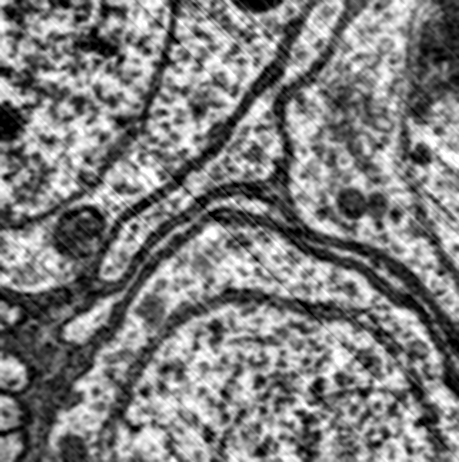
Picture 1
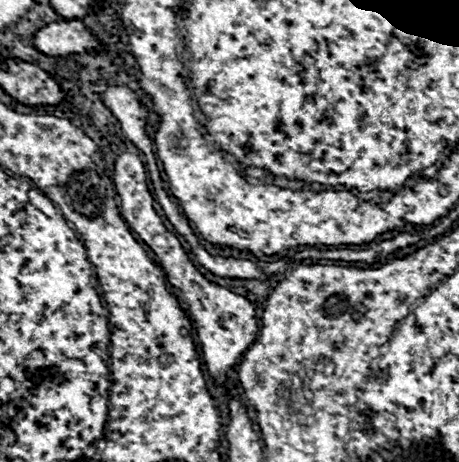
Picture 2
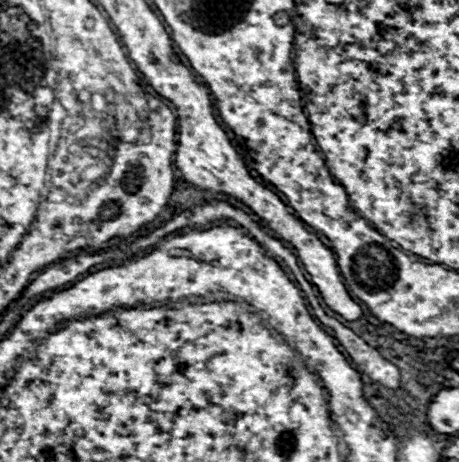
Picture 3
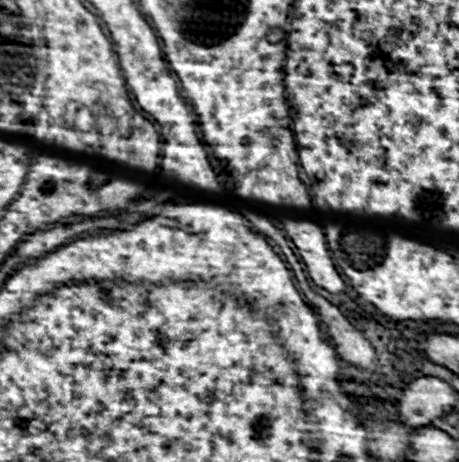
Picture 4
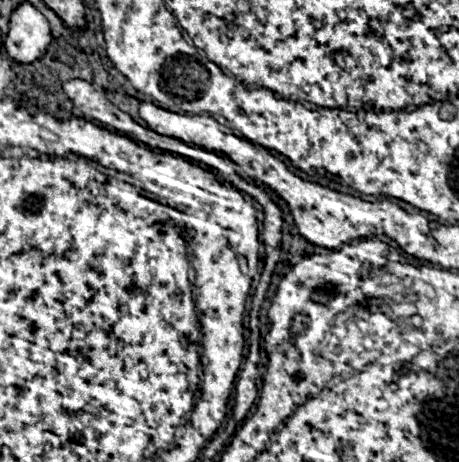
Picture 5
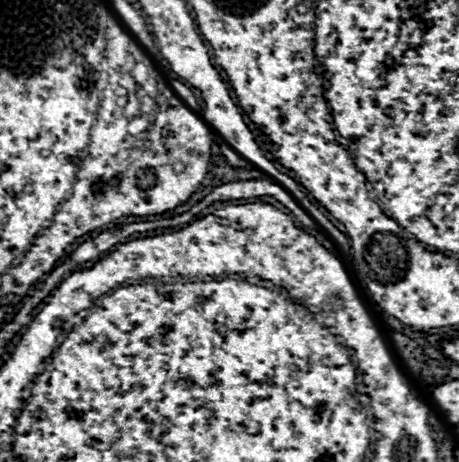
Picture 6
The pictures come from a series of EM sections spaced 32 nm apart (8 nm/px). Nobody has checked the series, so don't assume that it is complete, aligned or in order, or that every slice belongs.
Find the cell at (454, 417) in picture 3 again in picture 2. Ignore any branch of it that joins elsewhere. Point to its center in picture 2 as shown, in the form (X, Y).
(58, 38)

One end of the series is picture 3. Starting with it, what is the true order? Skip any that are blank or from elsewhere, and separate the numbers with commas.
3, 5, 4, 6, 1, 2

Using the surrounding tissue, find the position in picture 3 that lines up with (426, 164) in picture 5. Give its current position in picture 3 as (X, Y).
(235, 51)

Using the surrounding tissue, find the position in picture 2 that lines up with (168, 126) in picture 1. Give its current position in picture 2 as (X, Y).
(136, 321)

